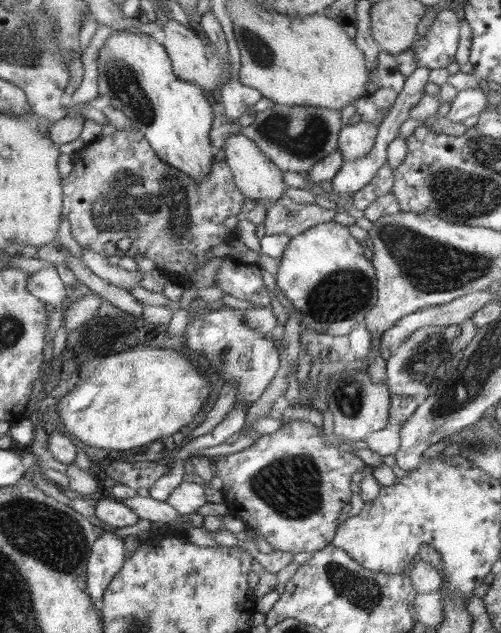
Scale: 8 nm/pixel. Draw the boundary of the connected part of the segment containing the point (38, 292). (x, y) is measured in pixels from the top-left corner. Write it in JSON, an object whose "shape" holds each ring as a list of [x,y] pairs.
{"shape":[[[51,264],[30,276],[28,288],[29,293],[32,293],[33,296],[55,308],[49,315],[49,332],[46,332],[45,335],[45,339],[52,342],[53,336],[55,336],[55,332],[59,329],[64,318],[62,304],[67,298],[69,288],[63,284],[57,269]]]}

